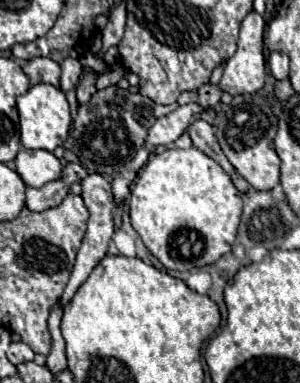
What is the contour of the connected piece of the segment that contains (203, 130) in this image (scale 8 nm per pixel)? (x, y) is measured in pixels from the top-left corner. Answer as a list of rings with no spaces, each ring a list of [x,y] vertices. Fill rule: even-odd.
[[[196,120],[194,124],[188,126],[188,132],[190,132],[190,138],[192,138],[194,146],[196,146],[198,150],[202,150],[204,154],[208,154],[212,160],[216,160],[216,162],[218,162],[218,164],[232,176],[232,180],[236,182],[236,188],[238,188],[240,192],[250,190],[248,182],[236,174],[234,166],[232,166],[232,164],[228,162],[228,158],[224,156],[222,148],[218,146],[218,140],[216,140],[216,136],[214,136],[214,132],[212,132],[212,126],[210,126],[208,122],[204,122],[204,120]]]

